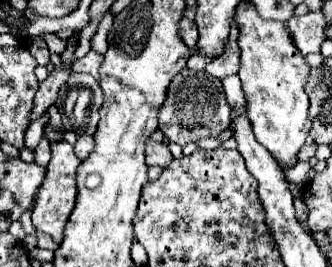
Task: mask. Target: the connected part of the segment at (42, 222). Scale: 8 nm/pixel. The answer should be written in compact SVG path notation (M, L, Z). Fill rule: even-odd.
M58 141L50 145L52 149L52 159L48 163L46 169L46 179L36 195L36 207L32 213L32 223L38 231L52 235L52 239L56 243L62 243L62 229L74 209L74 201L76 201L76 169L82 163L76 155L74 155L74 147L68 141Z

